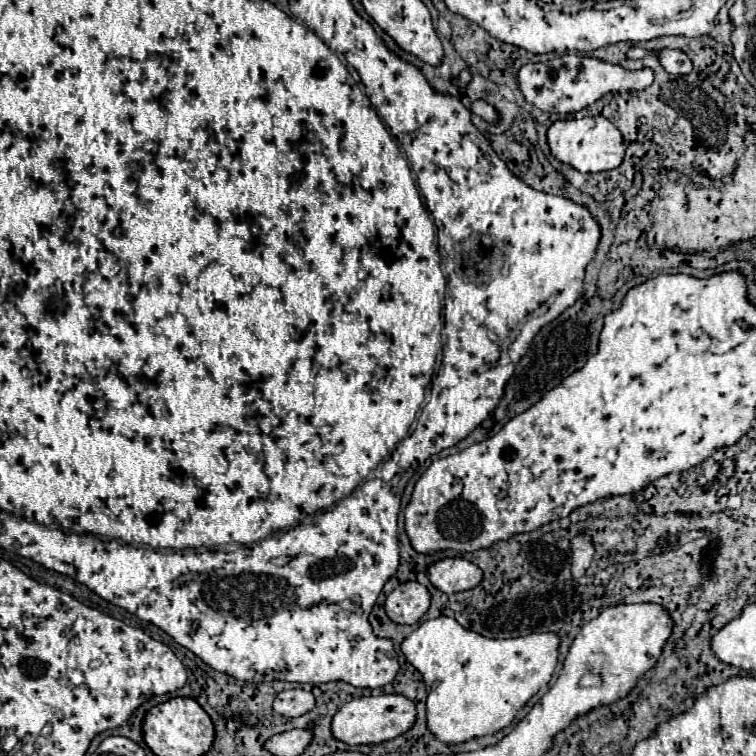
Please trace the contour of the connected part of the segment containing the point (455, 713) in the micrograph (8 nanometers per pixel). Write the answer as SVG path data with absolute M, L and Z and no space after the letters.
M438 616L434 620L426 620L424 624L420 624L420 628L410 632L400 648L406 660L424 678L428 690L428 730L446 744L462 744L478 736L496 734L516 718L524 704L550 682L558 660L558 644L560 638L556 638L556 634L528 634L510 640L492 640L462 628L454 618Z

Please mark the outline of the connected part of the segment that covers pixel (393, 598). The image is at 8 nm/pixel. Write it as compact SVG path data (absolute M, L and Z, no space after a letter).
M404 582L386 598L384 610L398 624L416 624L430 606L430 592L420 582Z

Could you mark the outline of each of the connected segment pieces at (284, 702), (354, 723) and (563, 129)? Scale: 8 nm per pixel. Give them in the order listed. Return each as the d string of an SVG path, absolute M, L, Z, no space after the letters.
M292 688L292 690L284 690L274 698L274 710L280 716L286 718L296 718L306 714L308 710L314 708L314 696L312 692L306 692L302 688Z
M382 694L382 696L362 696L346 702L332 718L332 734L336 740L358 746L358 744L378 744L392 740L404 734L416 720L416 706L400 694Z
M594 116L594 118L572 118L572 120L556 120L548 128L548 146L550 152L556 160L572 166L578 172L604 172L604 170L614 170L620 166L624 158L624 142L620 130L606 118Z

